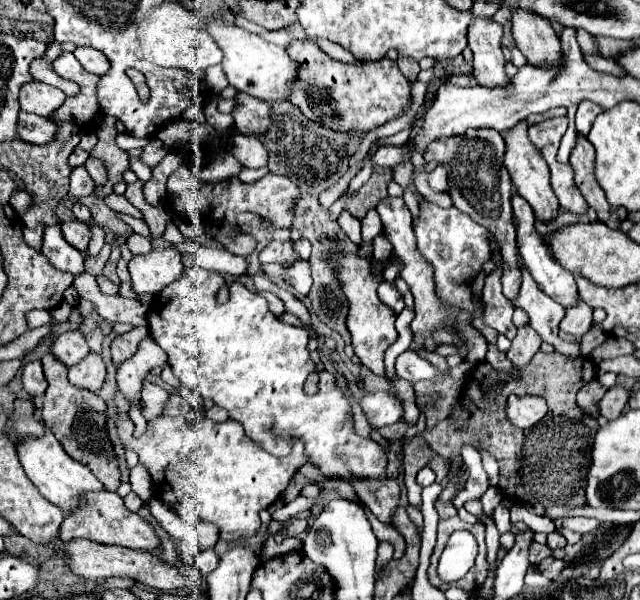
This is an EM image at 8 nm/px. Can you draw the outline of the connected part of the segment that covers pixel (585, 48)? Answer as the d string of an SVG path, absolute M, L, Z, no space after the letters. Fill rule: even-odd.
M578 31L578 43L584 55L600 55L598 47L596 47L596 39L592 35L588 35L588 31Z

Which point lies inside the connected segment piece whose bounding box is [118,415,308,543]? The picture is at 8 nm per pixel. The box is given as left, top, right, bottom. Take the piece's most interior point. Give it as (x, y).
(212, 471)

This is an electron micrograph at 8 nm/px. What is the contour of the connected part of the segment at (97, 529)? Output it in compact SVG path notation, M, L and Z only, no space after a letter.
M100 491L100 493L88 495L88 507L78 509L64 519L64 523L60 527L60 539L64 543L70 543L74 539L88 539L94 543L120 545L120 547L142 549L142 551L154 551L160 547L160 539L158 539L154 527L138 513L128 511L122 497L118 493L110 493L110 491Z

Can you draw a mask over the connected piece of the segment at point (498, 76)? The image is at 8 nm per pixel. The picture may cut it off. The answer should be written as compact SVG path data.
M474 19L470 29L468 29L468 45L474 53L474 71L472 75L476 77L478 85L482 87L508 87L508 81L510 77L506 75L506 59L504 59L504 53L502 53L502 27L492 21L492 19Z

